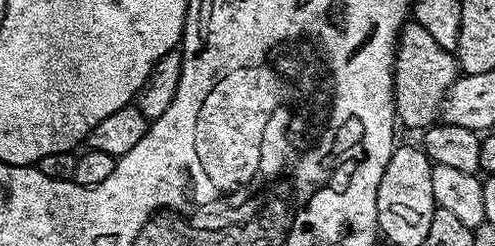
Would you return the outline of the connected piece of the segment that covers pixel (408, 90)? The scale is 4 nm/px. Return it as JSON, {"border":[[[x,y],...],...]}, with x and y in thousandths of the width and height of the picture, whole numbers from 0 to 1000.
{"border":[[[828,89],[810,118],[800,163],[800,272],[792,293],[792,370],[800,472],[828,520],[859,524],[879,500],[897,419],[901,378],[909,370],[929,280],[921,228],[907,195],[891,195],[842,89]]]}

